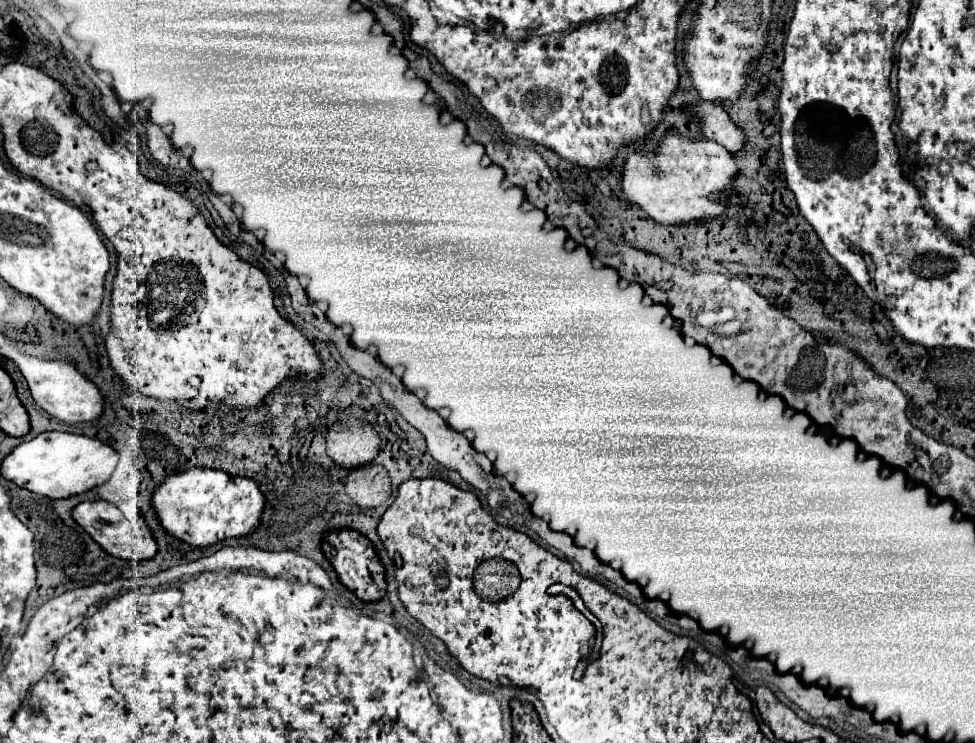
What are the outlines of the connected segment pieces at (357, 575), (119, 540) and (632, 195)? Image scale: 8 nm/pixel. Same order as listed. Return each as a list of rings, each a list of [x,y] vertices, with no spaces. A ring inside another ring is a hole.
[[[329,530],[329,534],[323,534],[321,542],[323,542],[321,550],[325,558],[333,564],[345,588],[349,588],[361,600],[367,600],[367,602],[379,600],[385,596],[385,570],[375,554],[373,544],[363,534],[357,534],[355,530]]]
[[[105,500],[95,502],[81,502],[73,508],[73,520],[111,556],[123,558],[123,560],[149,560],[157,552],[157,544],[153,540],[151,530],[143,522],[129,522],[113,504]]]
[[[667,132],[657,148],[633,150],[621,166],[621,190],[625,198],[643,208],[661,224],[689,224],[715,218],[725,208],[723,188],[731,184],[737,166],[733,154],[711,140],[683,138]]]

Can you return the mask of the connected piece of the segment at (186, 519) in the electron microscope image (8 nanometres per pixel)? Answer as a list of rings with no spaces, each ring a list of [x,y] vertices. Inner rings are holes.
[[[205,466],[165,476],[151,496],[151,508],[163,530],[193,546],[209,546],[225,538],[251,534],[259,526],[263,504],[265,496],[253,480]]]

